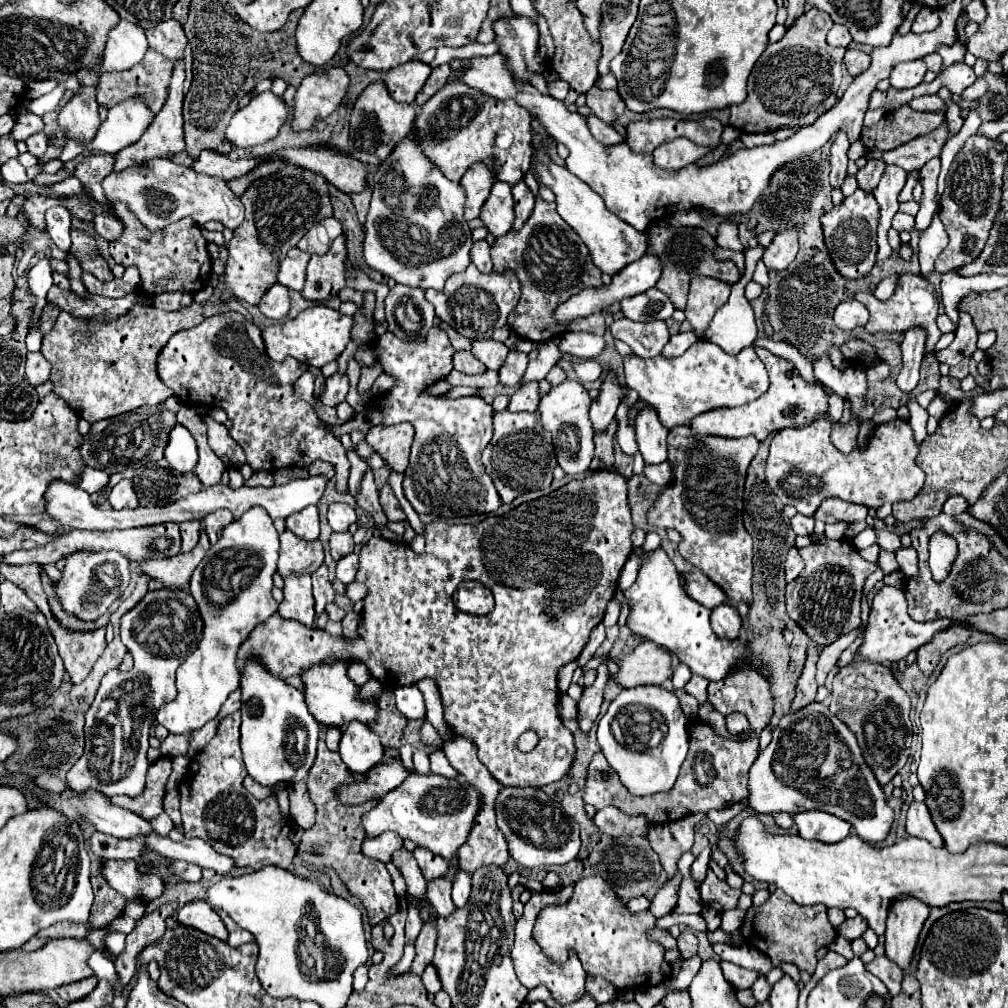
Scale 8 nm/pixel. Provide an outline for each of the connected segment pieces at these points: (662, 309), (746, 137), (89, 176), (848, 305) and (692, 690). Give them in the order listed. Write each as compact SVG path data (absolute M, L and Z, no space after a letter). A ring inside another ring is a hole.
M649 288L633 298L625 298L619 302L621 314L633 322L651 322L651 320L667 320L675 312L667 294L659 288Z
M743 132L739 138L746 148L757 145L771 145L776 142L772 133L746 133Z
M91 154L75 166L75 176L81 180L81 184L89 186L93 196L97 198L97 202L101 202L105 206L111 206L111 202L107 200L101 182L103 182L103 178L107 178L111 174L113 164L115 164L115 156L111 156L111 154Z
M857 300L841 302L833 312L833 322L841 330L855 330L859 326L865 326L867 320L869 320L869 312Z
M693 674L693 678L691 678L691 680L689 680L689 684L685 686L685 690L687 690L691 696L695 696L695 698L697 698L699 706L707 702L707 682L705 682L701 676Z

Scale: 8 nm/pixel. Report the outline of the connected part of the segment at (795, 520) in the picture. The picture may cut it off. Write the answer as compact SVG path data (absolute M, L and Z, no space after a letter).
M795 514L791 518L791 528L795 530L795 534L813 534L813 524L815 520L809 518L809 516L803 516L803 514Z

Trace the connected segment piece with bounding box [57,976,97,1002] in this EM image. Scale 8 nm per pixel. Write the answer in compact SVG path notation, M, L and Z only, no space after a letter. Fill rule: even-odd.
M91 976L91 978L79 980L79 982L61 986L61 988L57 988L57 992L59 992L59 996L61 996L63 1000L67 1000L67 1002L75 1002L75 1000L81 1000L81 998L89 996L89 992L93 992L95 986L97 986L97 978Z

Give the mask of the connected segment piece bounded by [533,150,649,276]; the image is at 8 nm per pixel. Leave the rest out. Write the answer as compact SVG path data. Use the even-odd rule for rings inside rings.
M535 150L533 156L537 158L537 164L533 168L535 176L555 192L555 196L557 196L555 204L557 204L559 216L581 236L581 240L589 248L593 264L603 274L613 276L621 268L635 262L637 258L641 258L647 252L647 248L649 248L647 232L637 232L627 222L623 222L615 214L611 214L605 208L601 196L597 196L585 182L581 182L577 176L573 176L565 166L553 164L543 150Z

